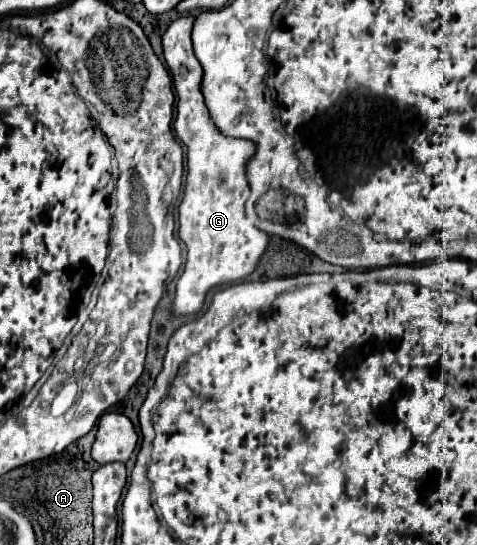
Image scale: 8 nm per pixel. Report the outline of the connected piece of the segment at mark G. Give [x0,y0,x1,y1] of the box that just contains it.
[162,16,268,316]

